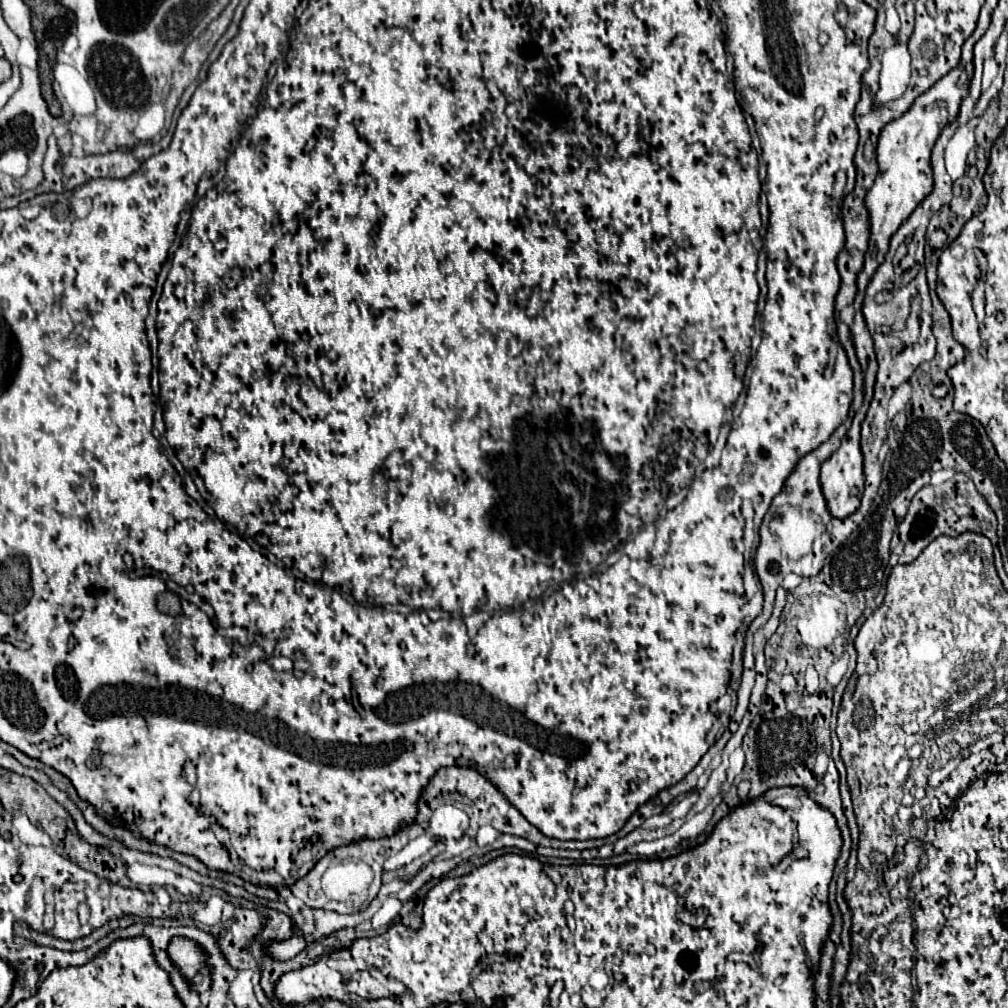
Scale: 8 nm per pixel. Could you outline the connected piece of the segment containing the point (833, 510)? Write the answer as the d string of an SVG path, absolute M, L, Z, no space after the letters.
M856 416L850 430L846 432L846 438L842 440L842 446L822 464L820 472L820 484L822 494L826 496L828 512L834 518L846 518L856 512L860 506L860 498L864 492L864 474L862 474L862 452L860 452L860 422L862 418Z

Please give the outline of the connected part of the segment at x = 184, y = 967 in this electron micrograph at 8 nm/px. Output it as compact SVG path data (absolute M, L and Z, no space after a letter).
M172 938L170 948L168 948L168 956L174 962L174 966L180 970L184 980L192 986L192 990L196 988L196 992L202 994L210 988L210 970L204 964L206 956L192 940Z

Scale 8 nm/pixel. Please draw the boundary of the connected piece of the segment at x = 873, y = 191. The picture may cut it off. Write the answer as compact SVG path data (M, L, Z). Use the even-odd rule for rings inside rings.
M964 48L964 60L960 66L950 70L946 76L942 76L930 90L920 94L910 110L900 116L898 120L892 120L884 126L878 138L878 176L874 180L874 186L866 194L866 208L870 216L870 246L864 256L864 266L858 272L856 284L858 292L856 298L864 298L868 280L876 272L876 268L882 264L890 236L908 220L908 216L914 212L914 208L932 192L932 168L930 168L930 152L934 148L936 138L940 136L942 128L950 124L960 108L962 98L968 94L968 68L964 66L970 62L970 50ZM940 104L940 106L938 106Z

